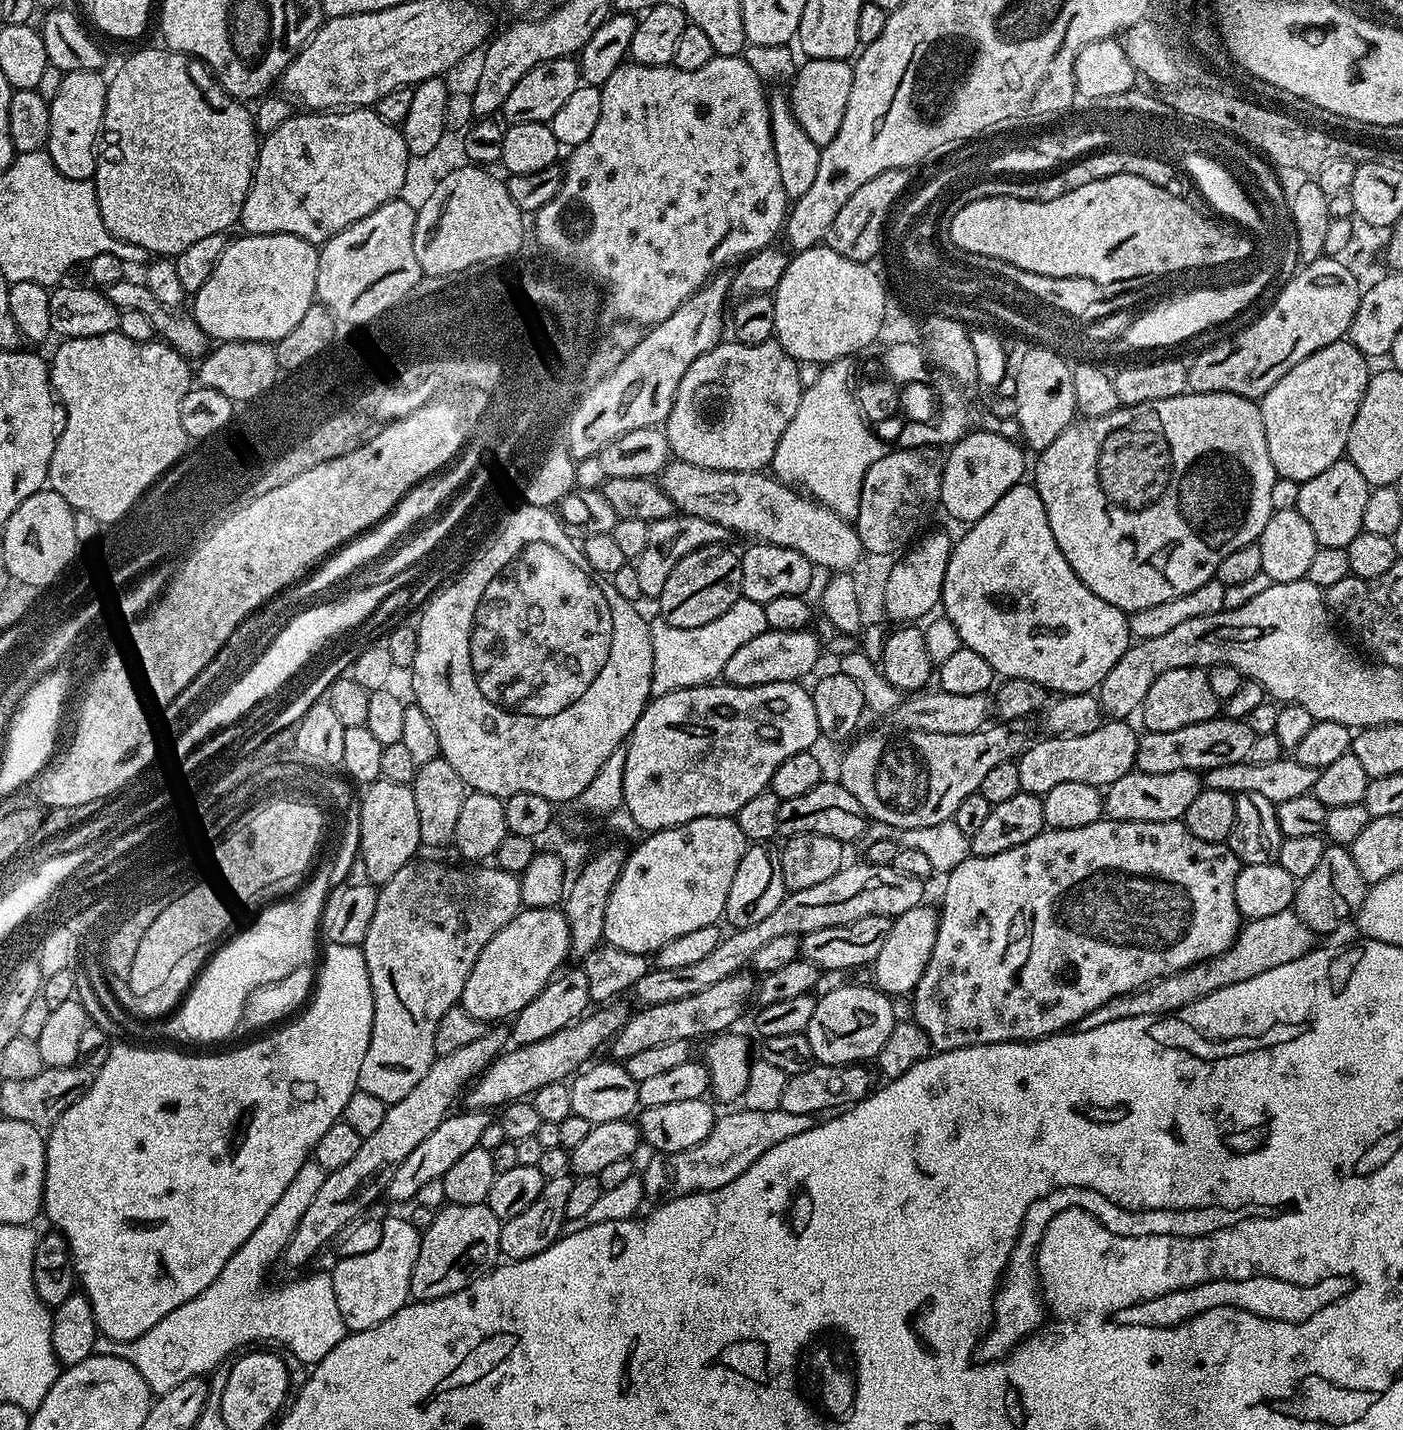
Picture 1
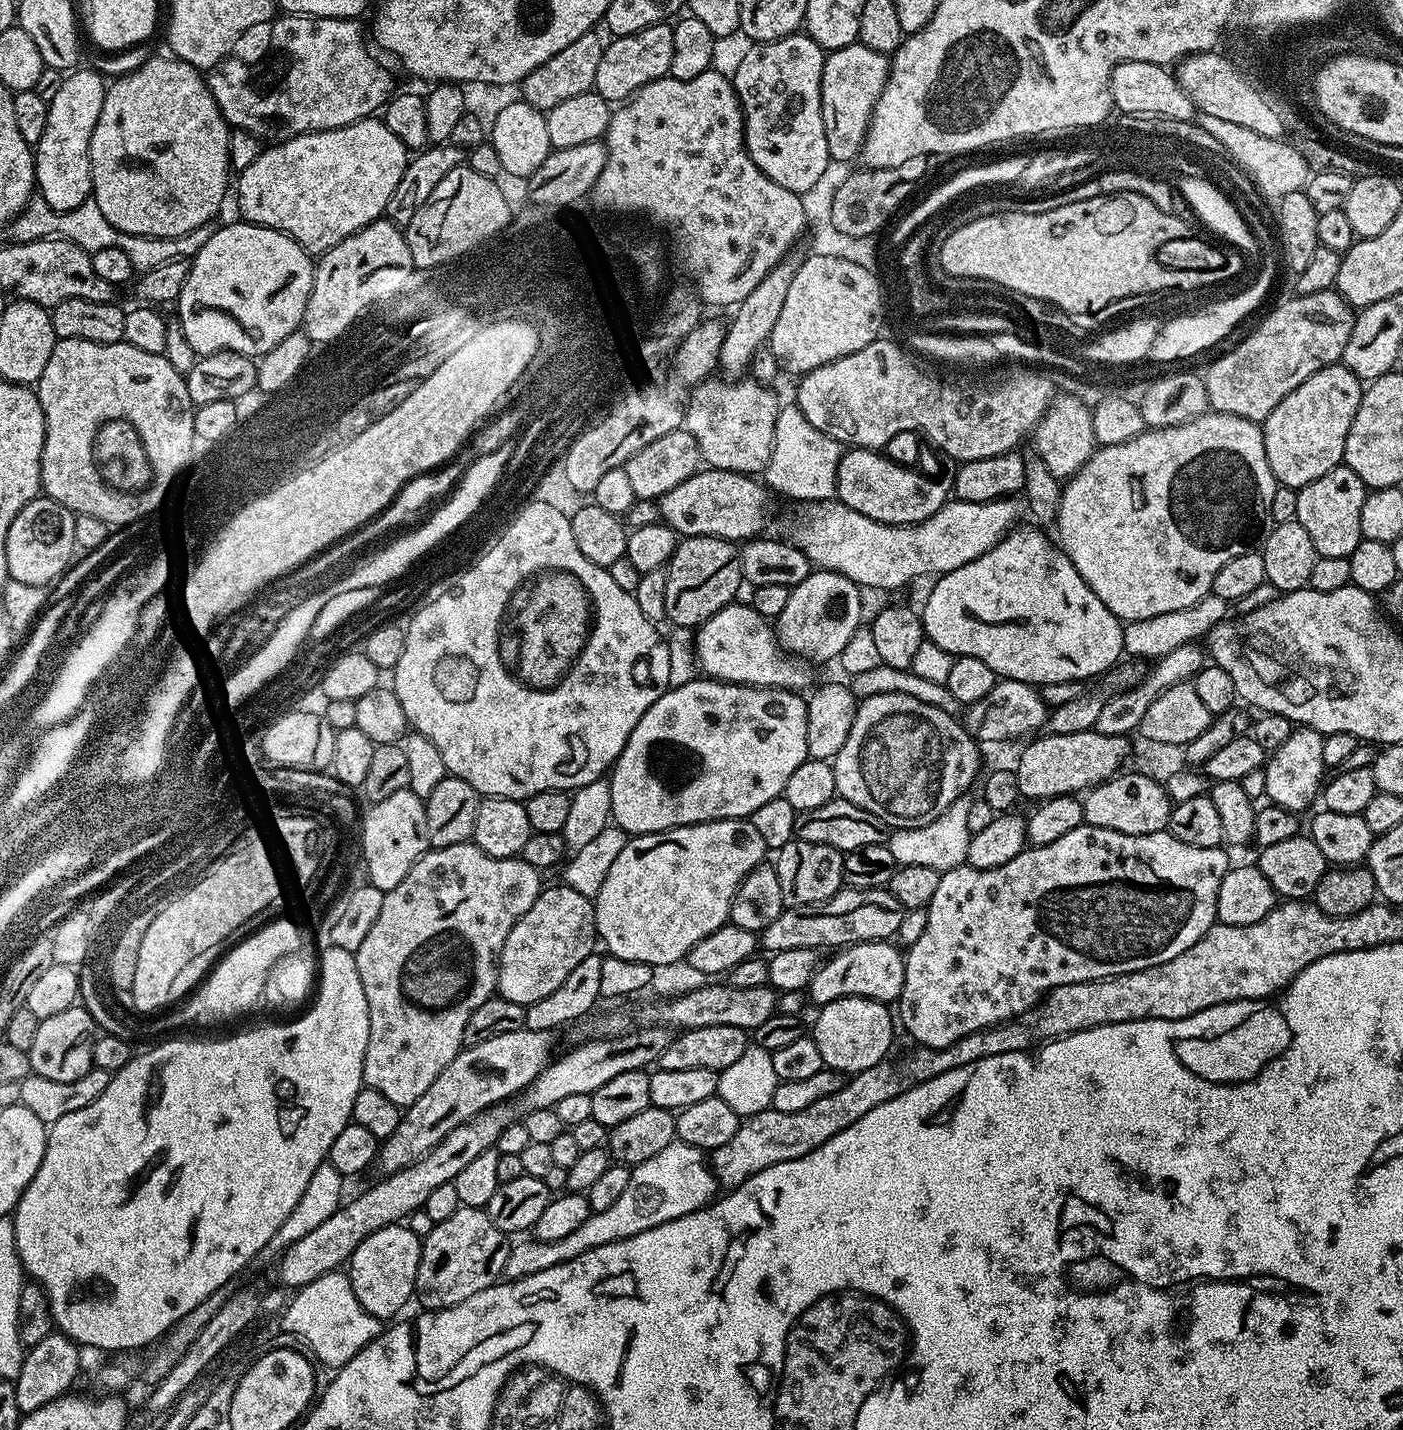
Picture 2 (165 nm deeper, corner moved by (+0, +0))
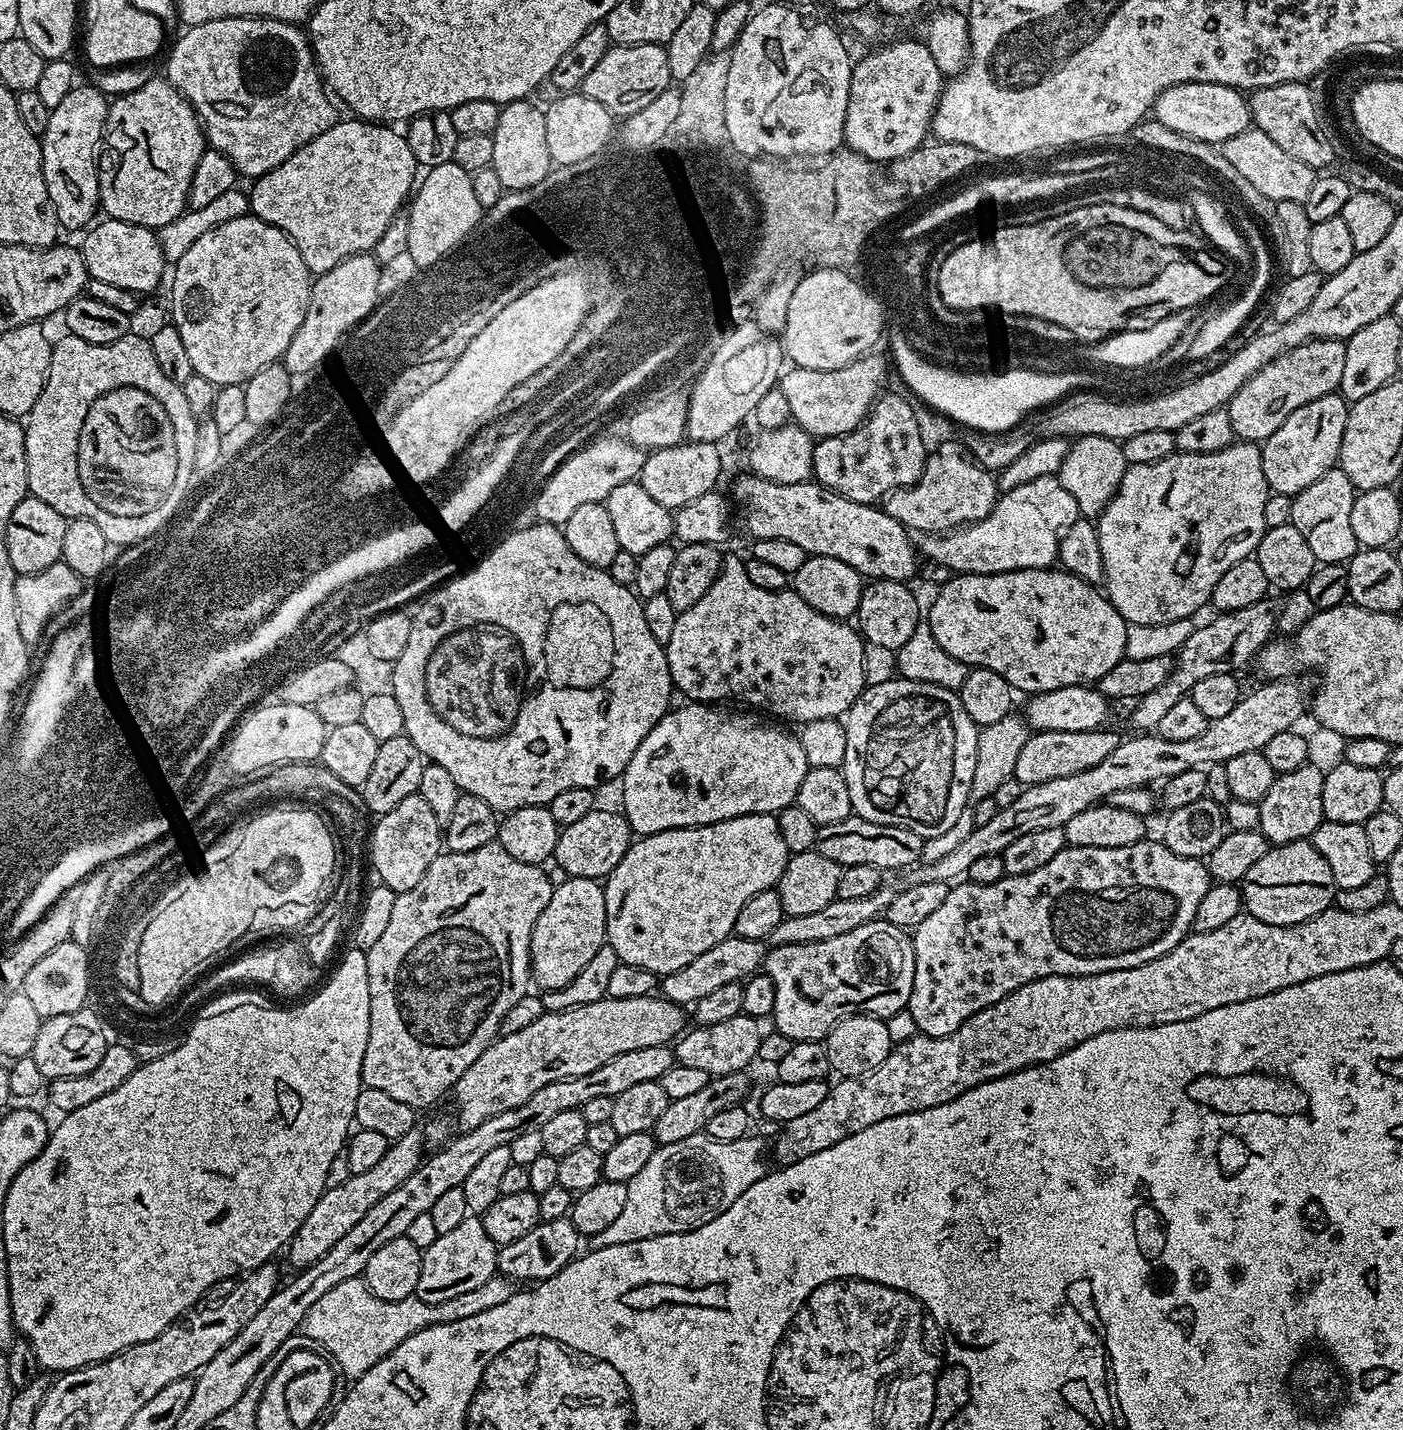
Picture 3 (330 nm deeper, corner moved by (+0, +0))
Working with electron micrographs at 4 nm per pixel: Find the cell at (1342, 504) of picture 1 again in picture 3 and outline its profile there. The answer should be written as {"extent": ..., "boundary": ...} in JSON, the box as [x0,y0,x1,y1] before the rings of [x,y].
{"extent":[1292,466,1358,564],"boundary":[[[1339,466],[1331,468],[1318,482],[1310,482],[1306,490],[1292,497],[1293,526],[1306,538],[1314,558],[1320,564],[1347,564],[1358,551],[1354,530],[1350,527],[1350,509],[1354,506],[1358,489],[1346,478]]]}

